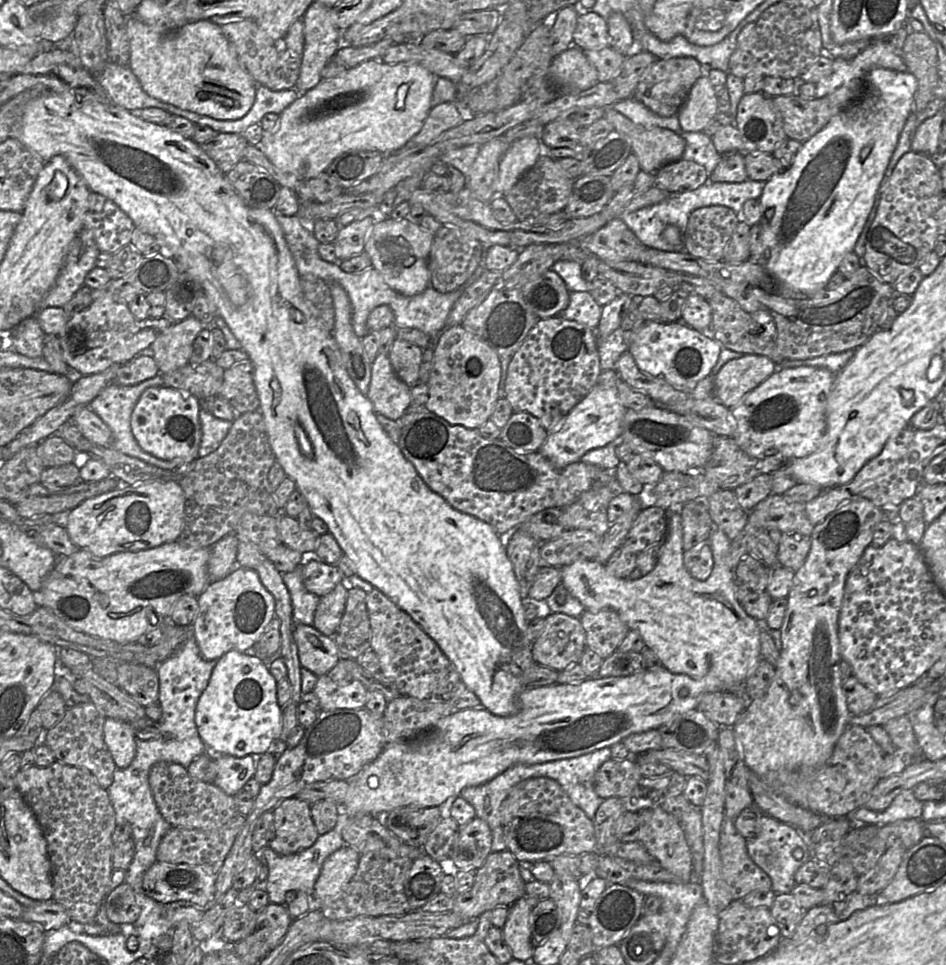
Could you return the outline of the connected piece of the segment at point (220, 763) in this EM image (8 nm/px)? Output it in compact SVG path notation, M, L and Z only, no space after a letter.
M209 748L205 754L216 760L218 770L213 784L230 796L235 796L242 790L244 784L254 777L256 763L248 755L236 758L213 753Z

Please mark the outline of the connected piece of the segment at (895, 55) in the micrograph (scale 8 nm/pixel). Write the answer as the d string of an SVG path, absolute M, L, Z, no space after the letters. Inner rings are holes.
M871 38L872 42L857 56L846 60L835 58L833 72L816 84L815 98L822 98L851 79L865 79L873 68L886 68L905 72L908 70L901 54L889 43L888 38Z

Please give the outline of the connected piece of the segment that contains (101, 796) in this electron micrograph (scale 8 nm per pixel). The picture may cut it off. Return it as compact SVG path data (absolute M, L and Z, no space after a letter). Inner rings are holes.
M55 761L48 767L32 767L19 770L14 782L26 803L34 812L47 843L47 854L51 864L53 898L62 905L72 921L92 924L110 892L113 871L112 855L114 843L112 834L117 825L115 812L107 790L85 768L70 766Z

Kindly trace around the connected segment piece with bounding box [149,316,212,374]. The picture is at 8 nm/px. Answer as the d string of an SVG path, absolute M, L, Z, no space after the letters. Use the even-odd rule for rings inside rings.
M193 316L173 323L152 343L149 350L160 373L174 371L189 363L195 338L202 329L211 326L204 326Z

